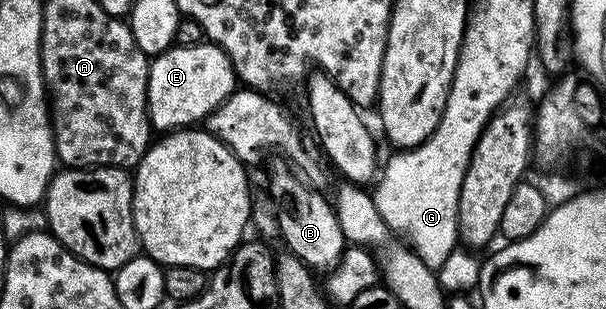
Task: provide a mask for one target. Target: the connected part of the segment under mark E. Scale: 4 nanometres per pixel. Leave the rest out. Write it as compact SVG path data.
M201 41L196 45L175 45L150 62L146 108L151 126L159 132L184 129L205 120L238 87L234 66L217 44Z

